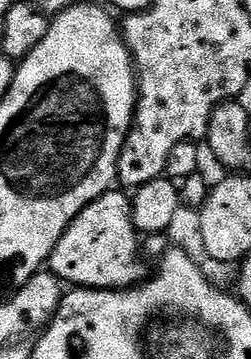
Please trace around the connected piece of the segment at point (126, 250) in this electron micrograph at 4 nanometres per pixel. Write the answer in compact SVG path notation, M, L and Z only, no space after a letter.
M122 190L105 192L93 200L56 242L48 261L49 271L63 285L74 288L121 290L147 279L148 271L140 255L140 233L130 213L131 203L131 197Z

